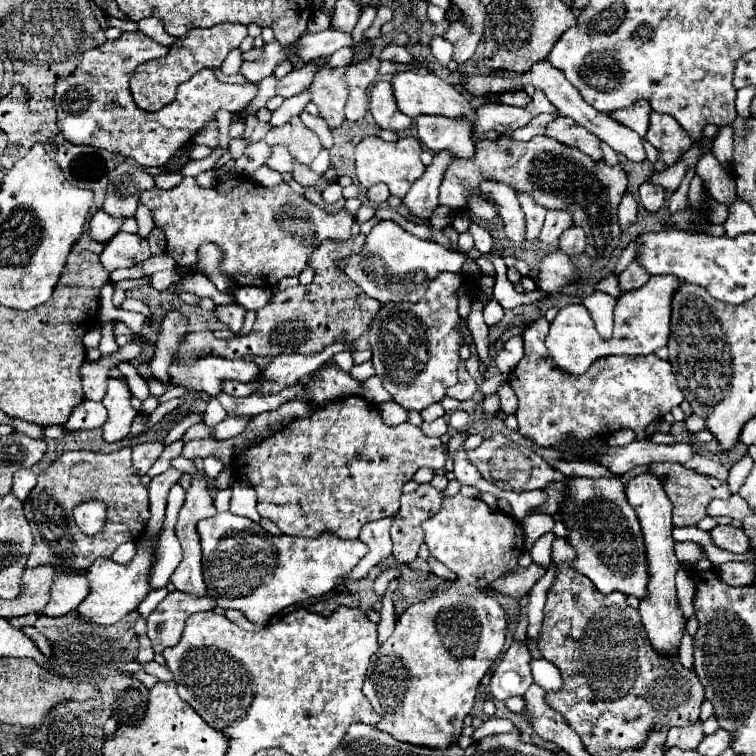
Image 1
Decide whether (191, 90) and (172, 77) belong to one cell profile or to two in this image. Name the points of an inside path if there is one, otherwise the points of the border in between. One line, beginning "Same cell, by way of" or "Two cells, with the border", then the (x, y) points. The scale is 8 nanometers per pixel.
Two cells, with the border (153, 112), (158, 112), (172, 103), (176, 98), (179, 86), (190, 80), (196, 73), (199, 73), (202, 69), (214, 70)

